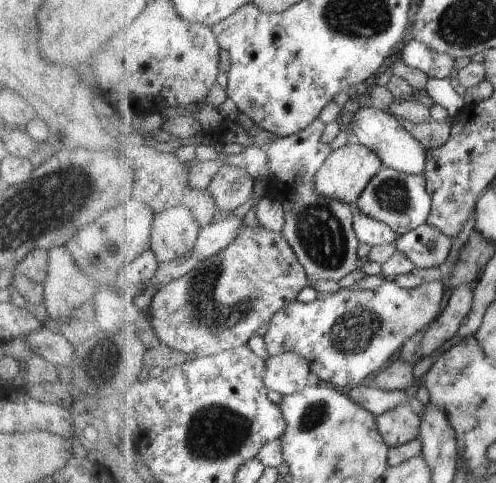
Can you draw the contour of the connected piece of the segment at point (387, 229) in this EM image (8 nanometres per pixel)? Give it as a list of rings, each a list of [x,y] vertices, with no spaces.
[[[355,210],[354,229],[361,243],[377,245],[397,242],[400,237],[389,224]]]

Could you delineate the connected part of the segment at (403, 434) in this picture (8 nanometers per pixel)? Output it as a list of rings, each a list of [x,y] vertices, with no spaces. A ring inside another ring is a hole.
[[[408,402],[387,411],[377,419],[378,429],[390,448],[407,444],[420,436],[422,420]]]

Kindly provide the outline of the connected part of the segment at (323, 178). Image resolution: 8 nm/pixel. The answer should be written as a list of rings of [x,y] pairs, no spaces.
[[[346,143],[334,150],[323,163],[322,168],[318,170],[315,179],[316,190],[321,196],[355,206],[371,179],[380,171],[381,164],[382,160],[379,155],[369,147]]]

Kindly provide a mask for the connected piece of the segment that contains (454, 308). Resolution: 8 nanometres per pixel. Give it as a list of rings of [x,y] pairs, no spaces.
[[[466,283],[452,292],[445,310],[436,318],[416,346],[419,358],[431,354],[458,334],[463,319],[471,310],[473,297],[473,284]]]

